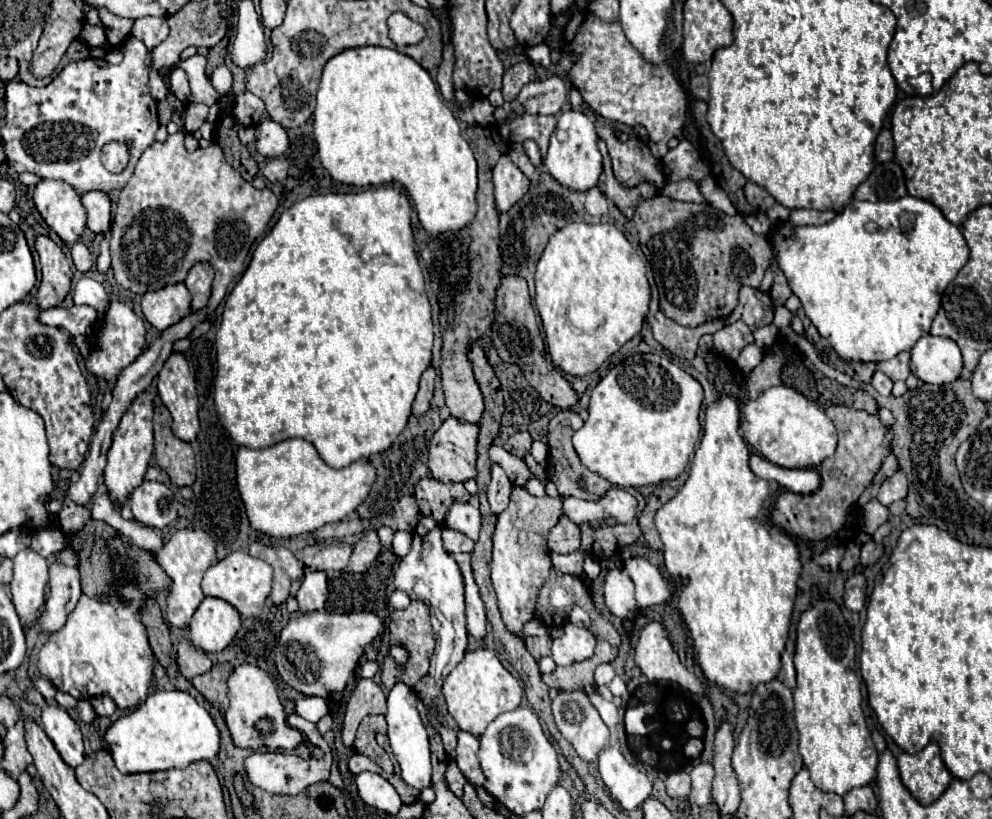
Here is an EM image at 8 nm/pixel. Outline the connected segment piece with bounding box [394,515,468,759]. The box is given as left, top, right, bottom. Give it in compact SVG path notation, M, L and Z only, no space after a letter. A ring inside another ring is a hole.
M420 515L418 525L414 529L414 539L412 539L412 549L410 553L400 559L398 569L394 573L394 585L396 589L408 593L410 599L420 599L430 607L430 617L432 617L432 627L434 627L434 639L436 639L436 649L430 657L430 671L426 677L422 677L416 685L414 691L422 699L422 703L428 709L428 721L430 725L440 733L444 741L444 749L450 759L456 757L456 735L458 735L458 725L456 721L448 715L444 695L442 695L442 683L444 677L462 661L466 653L466 627L464 627L464 579L460 577L460 569L454 561L452 555L448 555L442 547L440 539L442 525L436 523L434 519Z

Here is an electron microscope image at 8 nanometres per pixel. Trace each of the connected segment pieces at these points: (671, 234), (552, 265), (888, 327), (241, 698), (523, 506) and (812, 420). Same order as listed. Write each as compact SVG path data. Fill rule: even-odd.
M656 195L638 205L634 225L654 271L660 309L684 327L696 327L708 319L726 319L736 307L740 285L758 289L772 261L768 239L756 235L746 225L744 215L726 215L712 205L684 205L684 201Z
M568 223L550 237L536 267L536 307L556 367L584 377L642 329L651 300L646 273L636 249L612 223Z
M910 195L896 201L876 203L854 199L836 215L836 219L824 225L780 225L772 235L772 245L778 251L780 269L784 271L790 289L800 297L806 317L818 333L842 359L872 363L910 351L922 335L928 335L932 319L940 309L944 289L970 257L962 231L952 225L936 205ZM906 214L911 214L910 225L904 223ZM868 221L874 221L878 231L866 231L864 225Z
M240 665L228 679L230 707L224 715L232 741L240 749L296 749L304 737L298 729L286 723L284 707L278 699L278 687L270 675L254 665Z
M514 487L510 507L500 513L492 537L492 585L498 599L498 609L510 633L524 637L524 625L534 617L536 599L548 579L552 567L548 545L544 541L548 529L556 525L562 515L564 497L534 497L524 487Z
M768 387L756 399L748 401L742 409L740 421L744 441L768 461L788 469L812 469L820 461L832 457L836 451L836 427L826 413L802 393L792 387Z

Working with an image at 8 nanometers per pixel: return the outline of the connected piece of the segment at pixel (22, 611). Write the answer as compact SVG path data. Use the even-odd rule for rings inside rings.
M32 549L14 557L14 579L10 583L12 603L24 629L32 627L44 607L44 587L48 583L46 559Z

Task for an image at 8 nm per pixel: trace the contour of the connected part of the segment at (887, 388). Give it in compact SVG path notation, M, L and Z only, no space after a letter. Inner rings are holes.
M876 371L876 373L872 375L870 385L872 385L880 395L884 395L884 397L888 397L890 391L892 391L892 381L890 381L890 377L884 375L882 371Z

